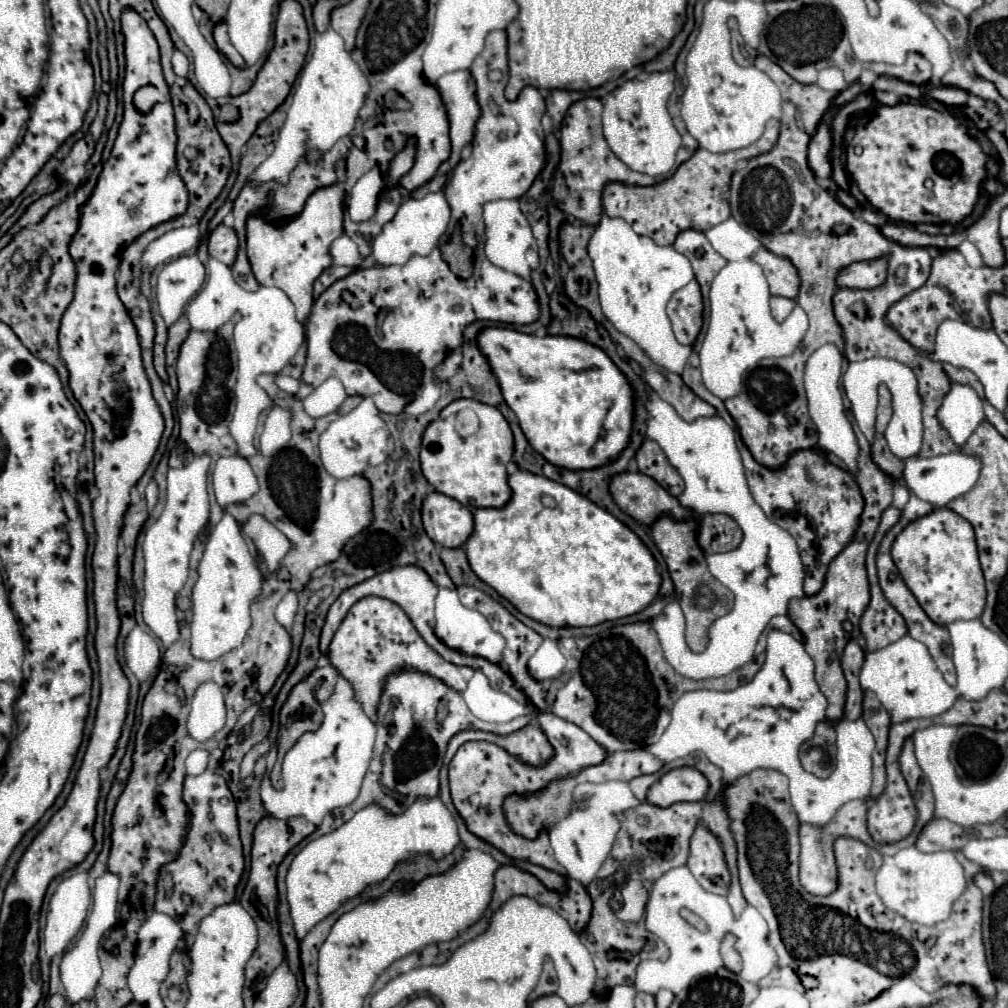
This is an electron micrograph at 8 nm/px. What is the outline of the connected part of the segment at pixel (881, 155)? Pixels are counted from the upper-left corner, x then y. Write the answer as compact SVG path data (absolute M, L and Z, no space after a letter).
M926 104L878 106L868 124L860 124L852 142L846 148L846 170L854 176L860 192L868 202L892 220L920 224L940 222L958 224L972 214L980 196L980 186L986 180L988 154L968 136L966 126L948 112L938 112Z

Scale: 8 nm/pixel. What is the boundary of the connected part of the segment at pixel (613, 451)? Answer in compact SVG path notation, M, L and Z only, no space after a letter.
M486 328L486 330L482 330L480 336L478 336L478 344L480 344L480 350L486 354L488 362L492 364L492 370L496 372L496 378L500 380L500 388L504 392L504 400L514 410L514 414L518 416L522 432L526 434L526 438L532 444L532 448L536 452L540 452L550 464L560 466L560 468L568 468L568 470L592 470L592 468L600 468L604 464L616 460L622 454L622 450L628 446L630 432L632 432L632 420L634 420L634 390L628 384L626 376L606 356L604 350L600 350L598 346L594 346L594 344L590 344L586 340L580 340L580 338L570 338L570 336L544 336L544 338L538 338L538 336L522 334L522 332L508 330L508 328Z

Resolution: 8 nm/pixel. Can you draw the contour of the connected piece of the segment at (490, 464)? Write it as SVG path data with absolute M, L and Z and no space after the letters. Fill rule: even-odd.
M460 398L448 404L440 412L440 416L426 428L422 436L420 464L424 478L436 488L436 492L458 500L468 510L502 508L512 496L506 472L506 464L512 460L512 454L514 454L514 436L502 412L478 400ZM462 408L472 408L480 418L480 430L468 438L462 438L454 430L456 414Z

